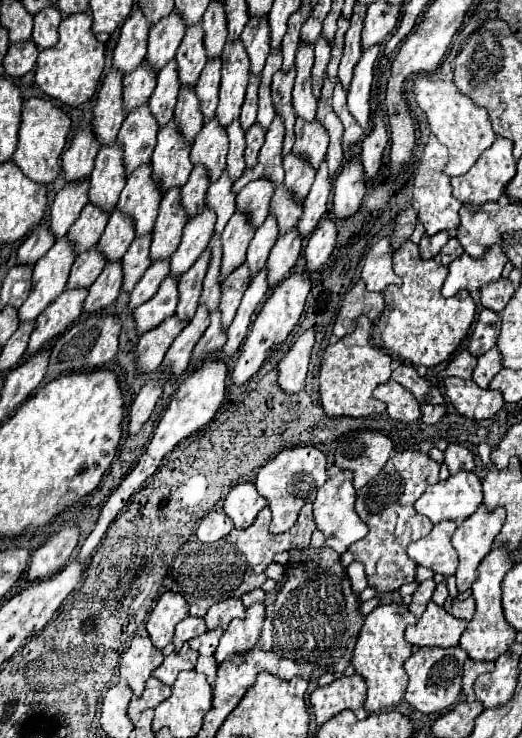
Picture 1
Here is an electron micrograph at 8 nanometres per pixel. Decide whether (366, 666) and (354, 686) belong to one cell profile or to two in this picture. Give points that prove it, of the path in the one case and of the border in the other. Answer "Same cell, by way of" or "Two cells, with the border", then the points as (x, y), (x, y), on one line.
Two cells, with the border (355, 672), (362, 675), (362, 677), (364, 677), (364, 681), (366, 681), (367, 699), (364, 703), (364, 709), (369, 714)

